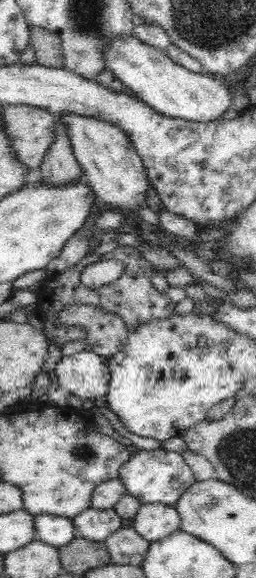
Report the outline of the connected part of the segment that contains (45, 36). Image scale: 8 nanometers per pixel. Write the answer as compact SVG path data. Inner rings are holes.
M30 27L30 42L35 48L37 65L64 68L62 40L57 33L43 27Z

